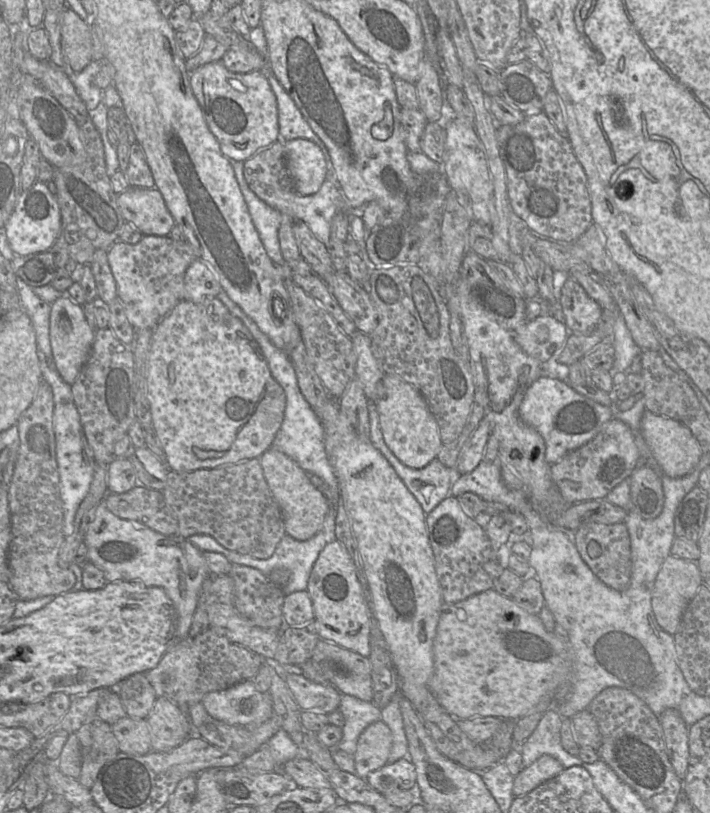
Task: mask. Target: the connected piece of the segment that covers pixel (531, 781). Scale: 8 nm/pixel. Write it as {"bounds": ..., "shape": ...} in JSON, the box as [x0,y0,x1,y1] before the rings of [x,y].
{"bounds":[513,755,564,797],"shape":[[[542,755],[514,778],[513,794],[521,797],[564,770],[562,764],[549,755]]]}

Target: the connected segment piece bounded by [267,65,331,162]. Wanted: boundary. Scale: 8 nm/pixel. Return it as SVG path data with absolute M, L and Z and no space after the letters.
M268 65L267 77L277 99L279 140L282 142L298 138L310 140L321 149L325 162L330 161L331 158L325 144L311 129L294 100L269 70Z

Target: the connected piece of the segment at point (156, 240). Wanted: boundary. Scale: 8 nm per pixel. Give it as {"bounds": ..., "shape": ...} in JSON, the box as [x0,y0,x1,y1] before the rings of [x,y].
{"bounds":[108,235,196,331],"shape":[[[144,235],[136,244],[116,241],[108,249],[108,262],[116,281],[117,298],[123,304],[127,319],[135,331],[155,328],[183,300],[185,272],[195,260],[196,251],[188,242],[176,242],[168,236]]]}

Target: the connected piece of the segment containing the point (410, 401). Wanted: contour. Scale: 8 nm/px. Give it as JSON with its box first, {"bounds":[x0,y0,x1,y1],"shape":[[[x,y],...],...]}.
{"bounds":[376,373,443,469],"shape":[[[385,373],[376,409],[384,441],[404,465],[420,469],[436,458],[443,445],[439,427],[426,399],[417,388],[397,375]]]}

